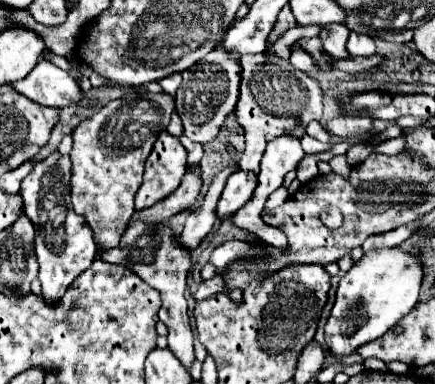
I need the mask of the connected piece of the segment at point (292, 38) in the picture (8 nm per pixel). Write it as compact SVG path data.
M297 25L286 31L269 49L268 54L277 55L282 59L290 58L290 45L300 38L312 38L321 30L320 25L301 26Z

